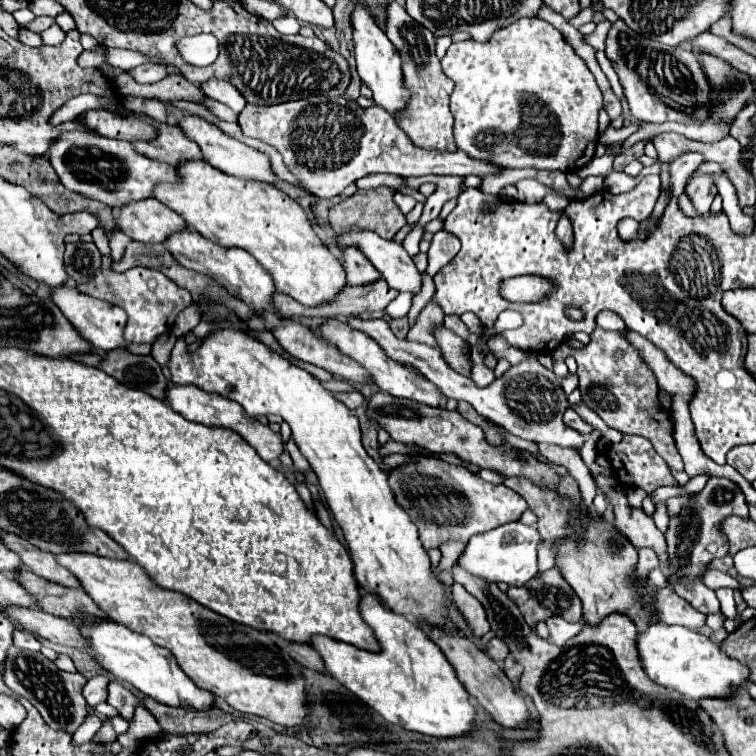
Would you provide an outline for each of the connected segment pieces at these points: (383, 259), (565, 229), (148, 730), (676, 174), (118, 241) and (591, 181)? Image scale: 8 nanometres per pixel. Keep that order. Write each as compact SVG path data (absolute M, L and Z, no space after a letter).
M350 230L348 234L340 236L340 250L348 246L356 246L366 258L378 268L382 278L388 282L390 288L398 292L418 294L422 288L422 274L418 272L410 254L402 248L402 244L392 240L382 240L374 232L364 230Z
M566 214L560 216L560 220L558 220L558 228L556 228L556 234L558 234L558 238L560 238L566 246L572 244L572 224L570 224L570 218L568 218Z
M136 708L136 714L134 714L134 722L130 724L130 732L126 736L118 736L118 742L120 746L134 746L138 738L150 738L152 734L160 732L160 726L156 722L156 718L146 710L146 708Z
M684 152L670 164L670 178L672 178L672 194L680 196L686 186L686 178L694 172L694 168L702 164L702 154L700 152Z
M116 226L114 232L112 232L112 236L110 236L110 248L112 248L112 254L110 254L110 256L112 256L114 260L120 260L124 248L126 248L130 242L132 242L132 238L126 236L126 234Z
M588 176L582 184L580 184L580 190L586 194L586 196L592 196L594 192L602 190L602 176Z

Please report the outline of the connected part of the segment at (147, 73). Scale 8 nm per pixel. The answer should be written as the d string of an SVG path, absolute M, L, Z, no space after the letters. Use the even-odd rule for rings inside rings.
M142 64L138 68L134 68L130 72L130 76L140 82L140 84L154 84L160 82L162 78L166 78L166 66L158 66L158 64Z

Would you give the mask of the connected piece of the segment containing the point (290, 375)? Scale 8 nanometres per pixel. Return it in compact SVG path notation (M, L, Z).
M222 304L216 306L200 306L204 314L226 314L228 328L218 330L204 338L202 346L196 352L188 352L185 341L180 338L172 349L168 368L172 372L172 384L194 384L204 392L214 392L220 394L228 400L238 402L248 416L268 416L268 414L278 414L282 416L290 428L292 436L300 448L300 452L306 456L310 462L312 470L318 474L320 488L324 492L324 500L334 514L334 520L340 524L344 538L348 542L348 550L354 562L354 576L362 590L380 596L380 600L392 610L398 612L418 626L428 626L428 628L440 628L440 630L450 630L452 620L450 620L450 610L448 610L448 594L446 586L442 580L434 574L430 558L426 550L422 548L418 540L418 532L410 516L396 504L394 492L388 484L386 472L380 470L380 466L366 454L362 442L360 442L360 424L356 416L350 414L346 406L342 406L332 392L324 390L320 382L308 374L306 370L290 364L276 352L272 352L266 344L258 342L250 332L238 330L240 320L236 314L232 314L228 308Z

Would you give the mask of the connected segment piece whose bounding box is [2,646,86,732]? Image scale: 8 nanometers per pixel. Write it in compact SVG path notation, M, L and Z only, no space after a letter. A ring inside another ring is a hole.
M12 646L10 652L6 652L4 660L4 682L6 686L24 698L32 702L32 706L40 712L40 716L46 720L46 724L54 730L64 732L76 732L76 728L84 722L86 716L86 700L82 696L82 686L86 684L86 678L78 672L62 672L56 670L56 664L48 660L40 652L22 652L22 648Z

